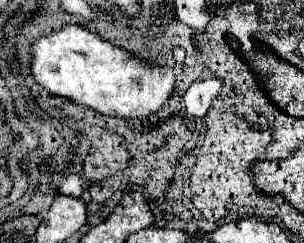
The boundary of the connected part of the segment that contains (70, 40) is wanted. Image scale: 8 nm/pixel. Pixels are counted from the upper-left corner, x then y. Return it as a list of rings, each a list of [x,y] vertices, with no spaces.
[[[64,25],[58,33],[40,37],[32,45],[32,75],[54,95],[86,105],[112,117],[146,117],[156,113],[176,89],[176,75],[168,67],[152,67],[134,53],[116,47],[80,25]]]

